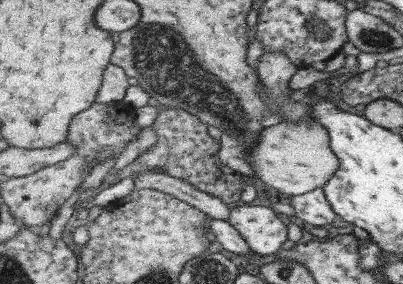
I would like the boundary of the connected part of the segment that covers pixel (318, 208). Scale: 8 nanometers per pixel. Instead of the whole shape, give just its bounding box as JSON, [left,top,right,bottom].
[291,188,341,227]

